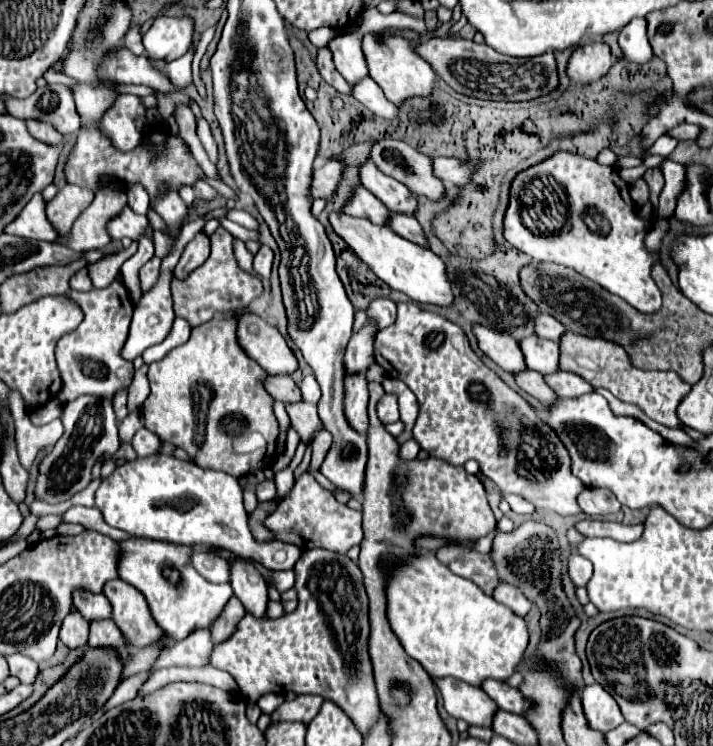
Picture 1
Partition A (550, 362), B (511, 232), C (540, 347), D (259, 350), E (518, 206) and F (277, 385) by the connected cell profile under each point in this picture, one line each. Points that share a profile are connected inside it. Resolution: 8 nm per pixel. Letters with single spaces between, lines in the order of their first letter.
A C
B E
D
F

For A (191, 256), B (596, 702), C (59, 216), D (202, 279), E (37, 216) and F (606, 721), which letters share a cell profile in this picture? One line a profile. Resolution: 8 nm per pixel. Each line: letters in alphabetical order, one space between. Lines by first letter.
A
B F
C
D
E

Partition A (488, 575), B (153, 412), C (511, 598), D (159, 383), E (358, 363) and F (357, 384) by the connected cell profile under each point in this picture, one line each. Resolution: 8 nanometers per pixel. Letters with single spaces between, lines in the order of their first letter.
A
B D
C
E
F

